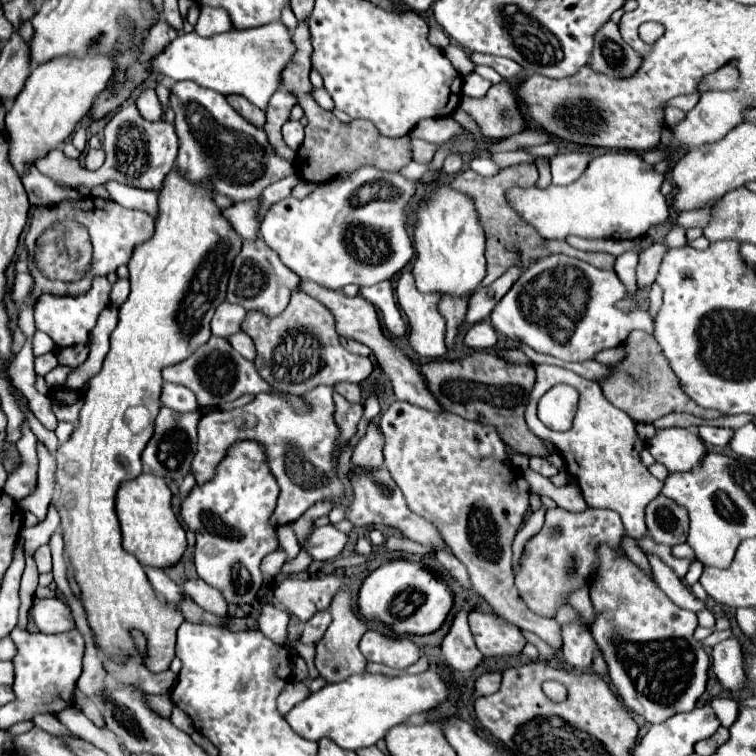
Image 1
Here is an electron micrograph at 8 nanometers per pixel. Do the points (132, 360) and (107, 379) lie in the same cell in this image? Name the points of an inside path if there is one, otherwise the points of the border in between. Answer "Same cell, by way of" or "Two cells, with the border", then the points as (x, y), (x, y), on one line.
Same cell, by way of (128, 353)

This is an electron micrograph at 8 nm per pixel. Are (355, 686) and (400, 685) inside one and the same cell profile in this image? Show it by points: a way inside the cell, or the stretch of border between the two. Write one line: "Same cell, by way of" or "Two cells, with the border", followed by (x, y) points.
Same cell, by way of (377, 686)

